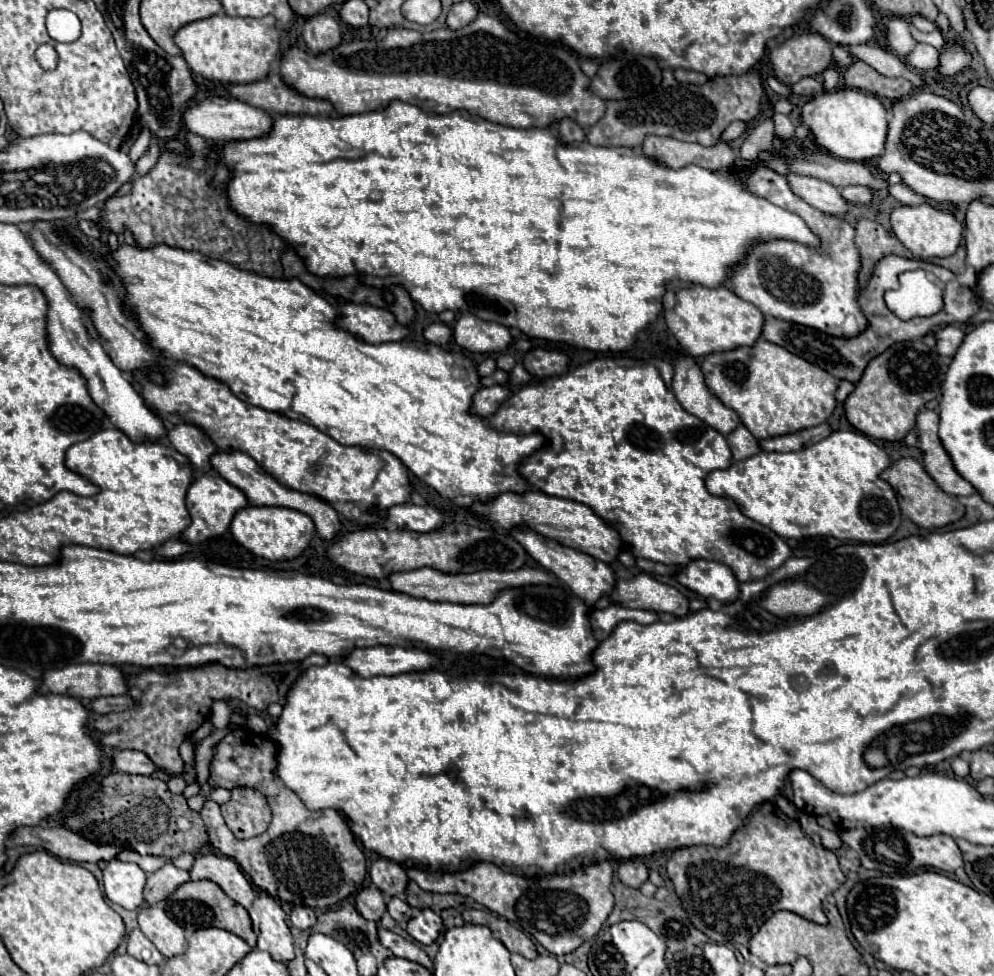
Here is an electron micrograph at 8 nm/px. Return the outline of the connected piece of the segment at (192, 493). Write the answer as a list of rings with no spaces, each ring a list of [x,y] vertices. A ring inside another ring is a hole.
[[[203,474],[195,478],[195,482],[191,484],[187,492],[187,504],[189,504],[189,514],[191,514],[191,526],[181,534],[181,538],[187,540],[189,544],[201,544],[209,538],[215,538],[227,532],[235,512],[239,512],[239,508],[245,508],[249,502],[247,502],[247,496],[239,488],[223,480],[219,474]]]

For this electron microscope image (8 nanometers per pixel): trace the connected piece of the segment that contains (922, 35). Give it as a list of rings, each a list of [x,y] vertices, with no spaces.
[[[909,24],[909,28],[911,28],[911,34],[913,34],[913,38],[915,38],[917,42],[931,44],[931,46],[935,46],[937,50],[941,50],[941,48],[943,48],[945,40],[943,40],[943,36],[941,36],[941,32],[939,32],[939,30],[933,30],[933,32],[921,32],[921,30],[917,30],[913,24]]]

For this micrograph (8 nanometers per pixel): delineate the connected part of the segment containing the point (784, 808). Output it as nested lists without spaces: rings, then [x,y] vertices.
[[[777,796],[775,804],[777,804],[777,806],[779,806],[779,810],[781,810],[781,812],[785,812],[787,816],[791,816],[791,818],[795,818],[795,820],[799,818],[799,810],[797,810],[797,808],[795,808],[795,804],[793,804],[793,802],[789,802],[787,798]]]

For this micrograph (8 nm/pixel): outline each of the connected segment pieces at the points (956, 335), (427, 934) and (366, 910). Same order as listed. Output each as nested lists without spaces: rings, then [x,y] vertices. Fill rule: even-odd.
[[[945,326],[945,328],[941,328],[935,334],[935,338],[937,338],[937,352],[941,356],[953,358],[955,352],[957,352],[957,348],[959,348],[959,344],[963,342],[963,336],[965,336],[965,332],[959,330],[957,326]]]
[[[421,912],[421,916],[411,918],[407,924],[407,932],[421,944],[431,944],[437,940],[443,924],[439,922],[441,918],[433,912]],[[441,924],[441,926],[439,926]]]
[[[363,888],[357,898],[355,898],[355,904],[357,904],[357,910],[361,912],[363,918],[367,920],[373,920],[373,922],[379,922],[381,916],[385,914],[385,900],[383,900],[383,894],[377,890],[377,888]]]

